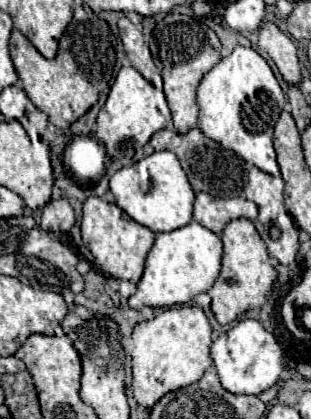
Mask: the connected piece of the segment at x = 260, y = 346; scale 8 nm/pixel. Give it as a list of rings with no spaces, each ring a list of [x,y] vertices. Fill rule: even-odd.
[[[241,319],[231,331],[219,335],[211,345],[211,357],[221,385],[235,395],[259,395],[261,391],[273,387],[287,369],[283,347],[257,319]]]

